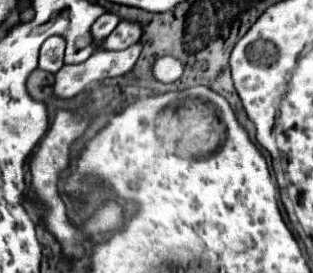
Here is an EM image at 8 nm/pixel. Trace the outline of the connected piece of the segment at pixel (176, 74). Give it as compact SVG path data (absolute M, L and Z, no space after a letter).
M164 56L154 62L152 72L154 72L154 78L160 82L176 82L182 76L184 66L180 64L180 60L176 60L172 56Z

